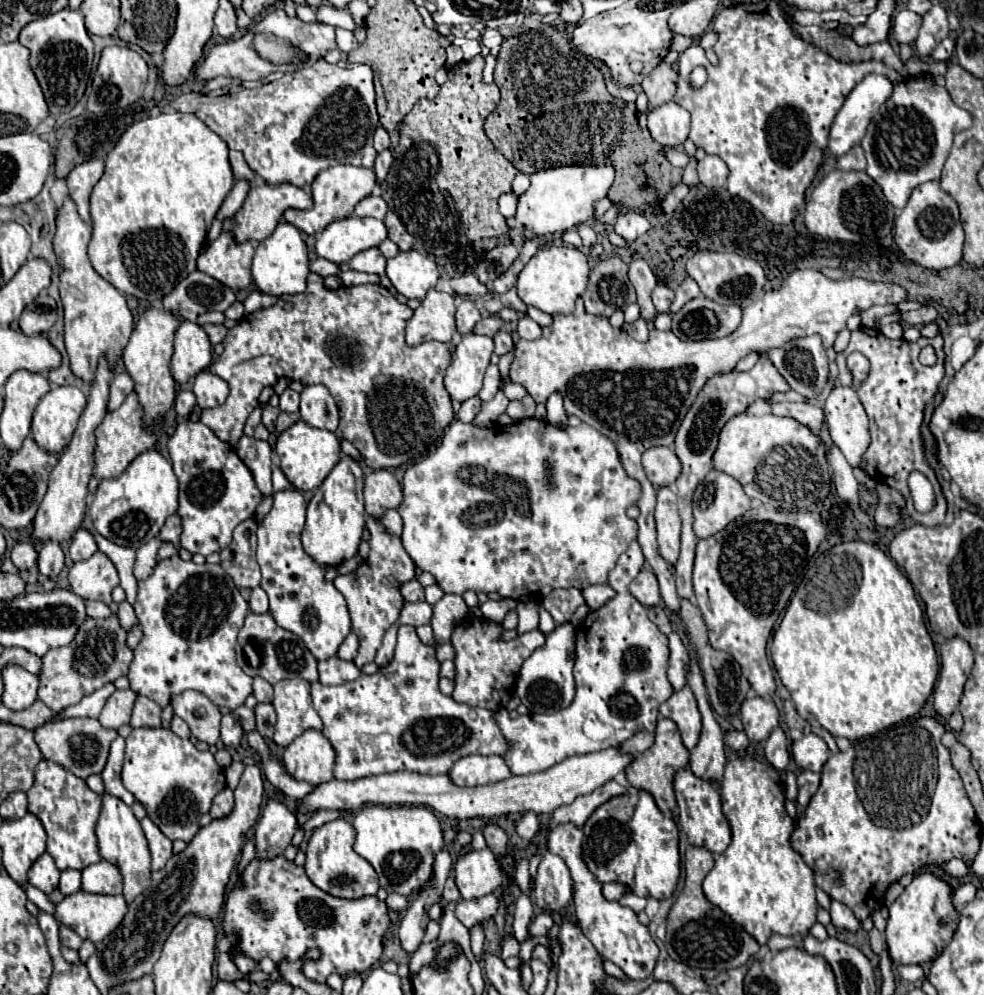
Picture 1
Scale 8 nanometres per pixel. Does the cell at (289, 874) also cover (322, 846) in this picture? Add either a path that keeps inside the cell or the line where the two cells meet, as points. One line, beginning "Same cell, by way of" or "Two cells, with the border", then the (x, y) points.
Two cells, with the border (303, 866), (310, 881), (316, 887), (323, 889), (334, 897), (359, 899), (360, 897), (376, 895)

